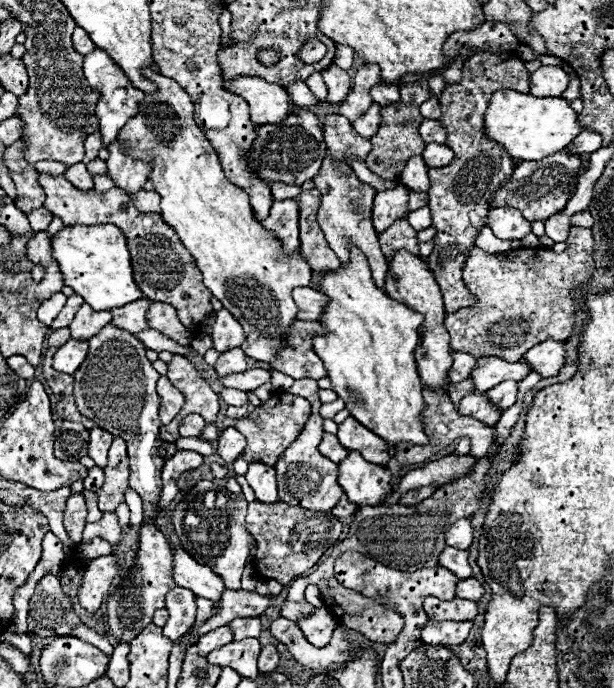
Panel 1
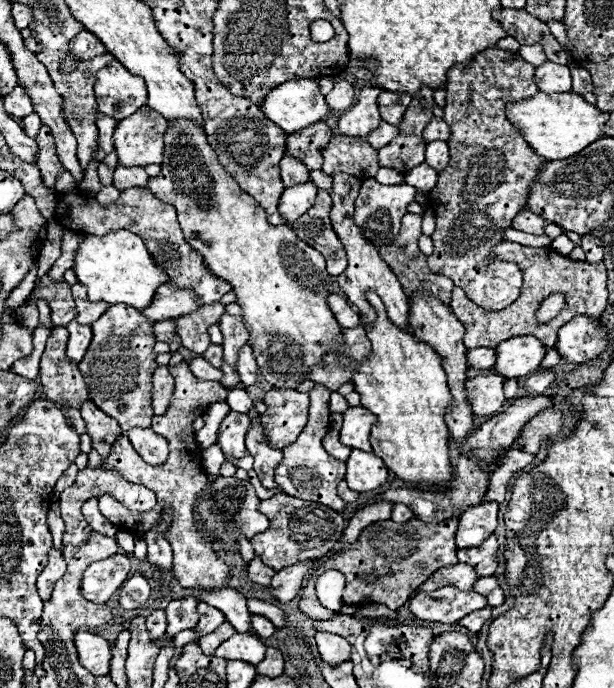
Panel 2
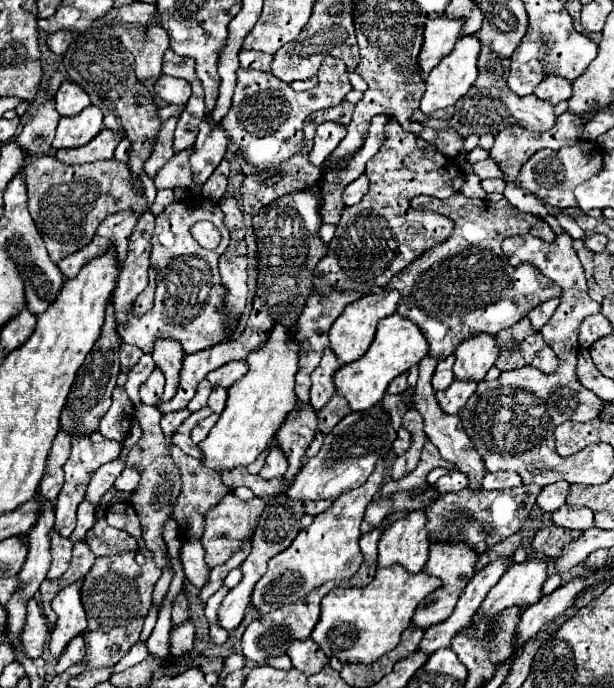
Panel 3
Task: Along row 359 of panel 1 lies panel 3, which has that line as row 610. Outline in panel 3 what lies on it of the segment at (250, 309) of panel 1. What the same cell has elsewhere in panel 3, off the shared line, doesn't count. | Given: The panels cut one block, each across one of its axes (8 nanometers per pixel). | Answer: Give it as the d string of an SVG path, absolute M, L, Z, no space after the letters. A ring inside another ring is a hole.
M384 462L376 464L374 472L368 476L364 486L348 490L340 498L336 498L332 508L318 514L308 528L300 530L290 548L276 554L268 562L268 572L258 580L252 592L252 608L258 614L264 616L276 608L282 608L284 604L292 604L330 580L348 580L352 574L356 574L356 570L362 564L362 554L358 548L360 522L364 518L366 506L374 500L382 482Z

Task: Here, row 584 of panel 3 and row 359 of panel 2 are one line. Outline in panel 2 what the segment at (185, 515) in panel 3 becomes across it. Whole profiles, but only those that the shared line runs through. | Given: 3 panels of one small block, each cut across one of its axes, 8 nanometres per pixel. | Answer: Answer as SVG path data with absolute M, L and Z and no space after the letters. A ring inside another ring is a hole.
M196 356L192 362L190 362L190 368L194 372L196 378L200 380L212 380L212 382L220 382L224 378L224 372L220 368L214 368L210 366L208 362L204 362L202 356Z

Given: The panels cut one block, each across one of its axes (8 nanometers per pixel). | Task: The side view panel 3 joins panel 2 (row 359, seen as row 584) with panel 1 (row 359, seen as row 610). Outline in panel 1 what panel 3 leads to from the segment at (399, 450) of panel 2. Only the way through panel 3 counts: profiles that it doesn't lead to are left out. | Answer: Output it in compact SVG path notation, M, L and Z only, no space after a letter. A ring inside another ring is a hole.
M354 246L350 248L350 260L346 264L342 264L336 272L324 272L320 276L320 292L324 292L330 302L326 306L326 312L322 312L322 318L318 320L324 328L324 334L316 334L312 344L316 354L322 358L324 368L328 368L332 390L338 394L338 398L344 400L346 408L360 424L376 432L390 446L394 446L396 442L426 444L428 438L418 418L424 408L422 384L412 354L414 346L418 344L422 316L410 310L406 304L392 300L384 290L376 288L370 276L368 260L364 260L364 254Z

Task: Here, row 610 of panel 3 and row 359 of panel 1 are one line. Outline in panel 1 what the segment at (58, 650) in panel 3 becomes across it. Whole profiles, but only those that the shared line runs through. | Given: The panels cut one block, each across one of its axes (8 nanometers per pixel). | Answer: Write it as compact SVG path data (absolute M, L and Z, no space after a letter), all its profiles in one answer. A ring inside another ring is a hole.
M74 338L68 340L68 344L60 346L56 356L54 356L54 368L64 374L74 374L76 368L84 362L84 356L88 352L88 342L78 342Z

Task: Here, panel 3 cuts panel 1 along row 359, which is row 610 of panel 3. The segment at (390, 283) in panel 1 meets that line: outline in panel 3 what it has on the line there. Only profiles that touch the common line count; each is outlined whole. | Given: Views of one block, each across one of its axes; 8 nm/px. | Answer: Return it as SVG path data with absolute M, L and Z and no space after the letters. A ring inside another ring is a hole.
M432 544L430 546L430 556L428 556L428 562L426 562L426 568L424 570L430 576L440 578L442 580L442 586L436 588L432 594L428 594L418 604L418 608L414 612L414 618L412 618L412 622L416 624L416 628L426 630L430 626L436 626L436 624L444 622L452 614L452 610L454 610L454 606L456 606L456 602L458 602L464 586L474 576L476 560L478 560L478 556L468 546L464 546L464 544Z

